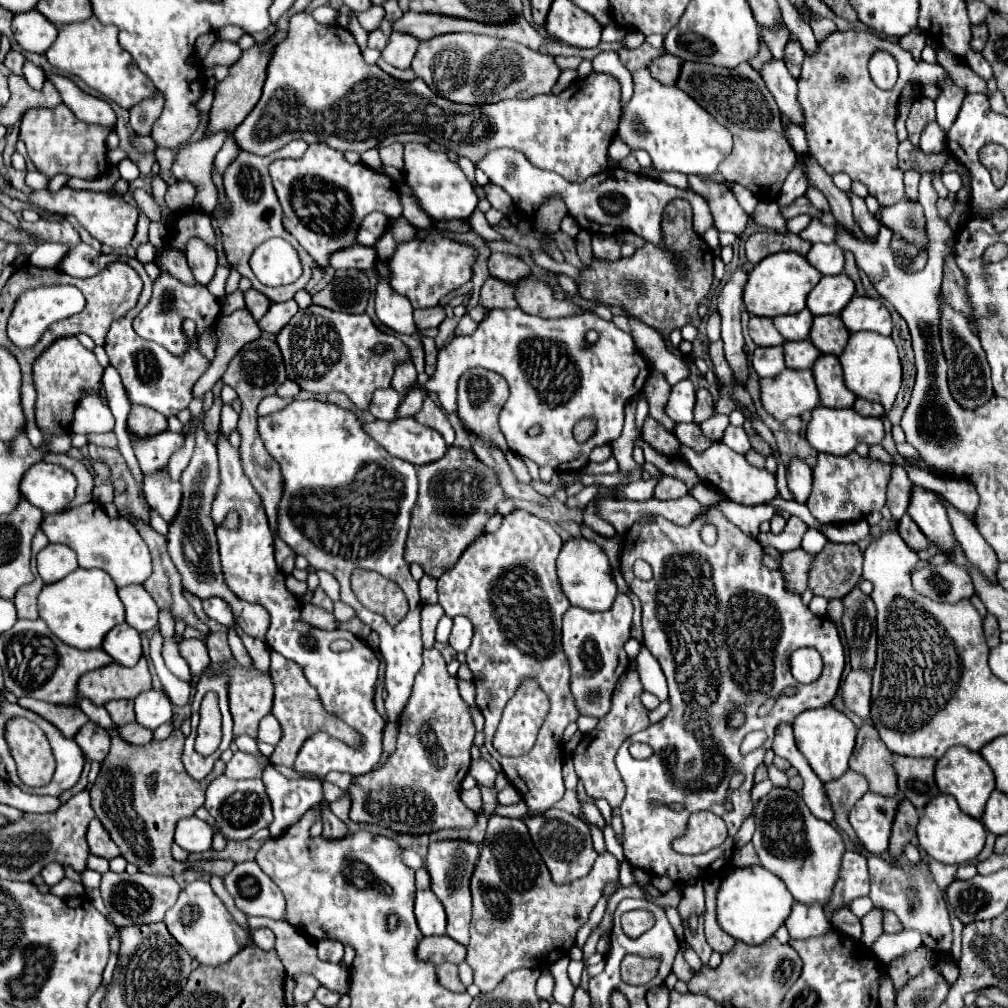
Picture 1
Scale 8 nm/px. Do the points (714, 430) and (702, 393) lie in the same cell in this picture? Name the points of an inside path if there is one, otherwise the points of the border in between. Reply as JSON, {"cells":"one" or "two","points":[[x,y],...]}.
{"cells":"two","points":[[699,425],[701,425],[704,421],[707,421],[707,418],[710,418],[715,413]]}

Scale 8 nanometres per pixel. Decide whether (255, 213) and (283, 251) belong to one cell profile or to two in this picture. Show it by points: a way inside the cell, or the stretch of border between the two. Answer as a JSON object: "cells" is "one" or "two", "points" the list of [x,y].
{"cells":"two","points":[[265,284],[252,273],[249,264],[253,252],[263,242],[274,237],[284,238],[297,250],[303,265]]}

